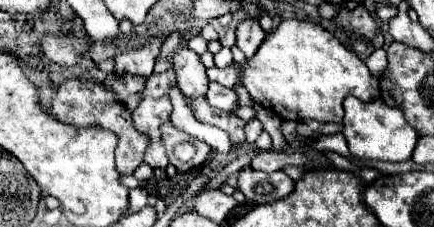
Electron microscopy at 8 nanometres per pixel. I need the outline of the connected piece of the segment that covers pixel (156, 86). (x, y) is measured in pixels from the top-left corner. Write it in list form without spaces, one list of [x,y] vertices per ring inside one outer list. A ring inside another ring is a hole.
[[[167,70],[167,72],[161,72],[161,74],[151,74],[145,82],[145,88],[139,92],[141,100],[143,98],[161,98],[161,96],[165,96],[169,84],[173,84],[173,82],[175,82],[175,72],[173,70]]]

